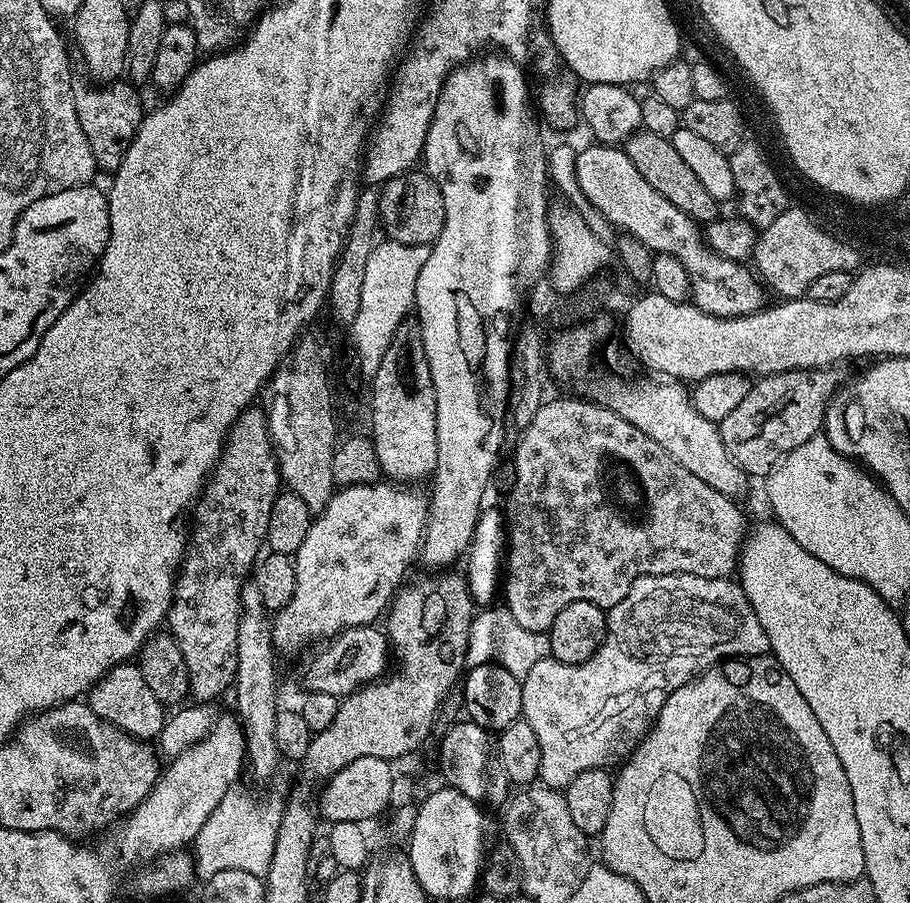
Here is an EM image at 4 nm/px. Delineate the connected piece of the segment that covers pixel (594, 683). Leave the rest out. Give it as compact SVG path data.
M685 572L662 574L661 576L643 576L634 582L634 586L630 586L630 594L626 594L626 598L622 598L622 602L618 602L612 608L607 609L606 615L608 629L604 635L602 646L586 662L567 664L561 660L549 658L536 663L530 669L530 674L522 677L522 719L530 722L534 735L538 738L538 747L542 750L542 766L538 780L545 788L563 790L567 788L570 782L574 782L574 778L578 778L578 774L582 774L582 770L611 769L613 766L619 765L632 755L634 749L643 740L644 735L656 723L657 714L662 710L666 698L670 698L670 694L674 690L678 690L683 684L695 680L700 673L711 668L713 664L719 664L721 660L763 656L769 651L766 630L762 630L762 624L758 622L758 614L754 614L754 606L750 606L750 602L739 583L732 578L723 580L698 578L694 574L686 574Z

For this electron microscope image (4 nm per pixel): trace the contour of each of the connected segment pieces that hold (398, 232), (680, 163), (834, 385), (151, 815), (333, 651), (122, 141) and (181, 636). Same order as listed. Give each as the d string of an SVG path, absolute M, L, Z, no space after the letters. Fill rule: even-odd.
M423 170L405 172L403 176L395 176L392 180L385 180L381 190L380 226L383 235L394 242L402 242L406 246L433 245L442 234L442 226L446 222L446 206L442 198L442 190L428 177Z
M637 130L623 141L622 147L630 162L634 162L638 174L642 174L642 178L646 178L646 182L650 182L650 186L658 190L658 194L662 194L662 198L674 202L674 206L678 206L682 214L697 222L713 221L721 215L721 205L714 198L710 198L710 194L706 194L702 182L698 182L694 170L690 170L690 166L686 166L686 161L680 157L678 150L674 150L671 140L658 134Z
M839 367L807 368L759 377L749 387L746 398L718 421L720 437L730 458L749 477L767 477L795 448L814 438L824 426L824 410L846 376Z
M217 715L214 726L202 742L198 742L182 754L171 757L166 767L161 771L160 778L155 788L134 811L128 813L119 825L124 837L120 840L120 856L124 860L144 860L140 862L152 862L156 857L166 852L179 852L187 849L195 841L198 830L206 826L206 818L214 814L214 806L226 798L228 792L237 787L236 779L245 769L246 757L244 754L244 730L240 727L239 719L235 715Z
M363 624L337 632L309 662L308 669L304 672L305 689L308 692L325 692L343 698L351 692L357 692L361 686L381 679L390 668L390 645L387 635L378 629L379 627Z
M80 76L73 79L74 110L77 111L78 122L94 153L97 169L112 174L124 161L124 149L128 148L136 131L140 129L146 107L138 94L139 89L129 81L119 80L107 84L90 82Z
M253 406L246 409L229 430L220 461L213 468L203 492L195 501L194 513L196 512L196 520L200 525L193 532L191 529L184 559L176 577L176 589L172 592L172 605L168 611L166 624L182 650L182 658L186 658L192 687L190 696L193 701L219 701L219 696L227 688L229 691L233 687L238 666L240 592L265 547L270 510L274 510L274 498L281 491L280 467L276 461L276 449L272 446L272 435L268 432L268 416L263 407Z

